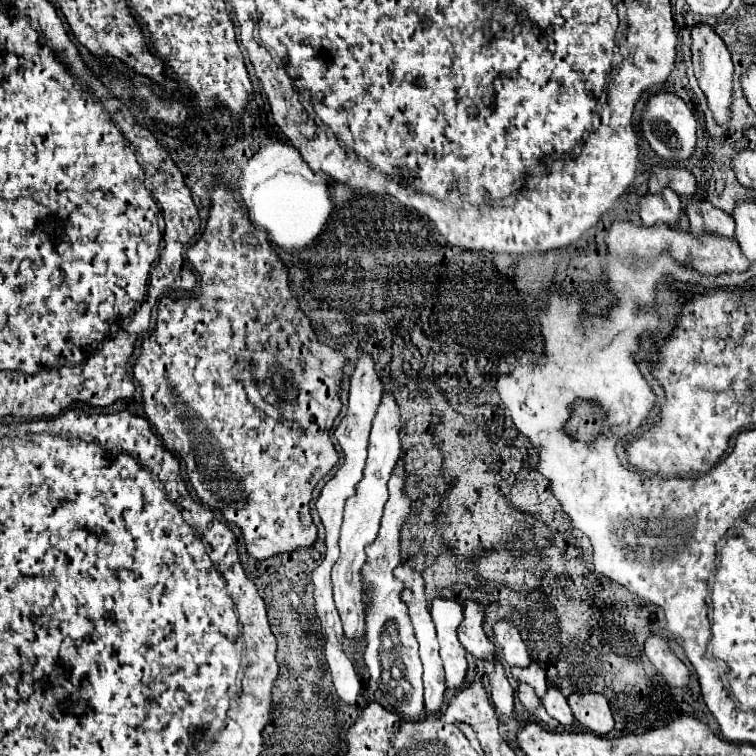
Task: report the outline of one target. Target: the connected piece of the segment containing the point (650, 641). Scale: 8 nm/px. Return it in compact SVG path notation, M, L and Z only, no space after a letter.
M650 635L644 643L644 651L648 655L648 659L652 661L652 665L656 667L656 671L674 687L686 687L690 671L688 667L672 653L672 649L668 647L668 641L664 637L658 635Z

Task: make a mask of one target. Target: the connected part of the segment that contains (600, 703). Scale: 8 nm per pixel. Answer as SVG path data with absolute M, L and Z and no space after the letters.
M572 693L568 697L570 709L586 729L596 735L606 735L614 727L608 699L600 693Z

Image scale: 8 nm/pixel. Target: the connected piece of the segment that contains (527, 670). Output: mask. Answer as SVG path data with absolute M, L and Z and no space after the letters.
M532 661L528 667L512 667L512 675L514 675L514 679L518 679L518 681L524 681L524 683L528 683L528 685L532 685L534 687L534 691L536 691L536 695L542 699L544 695L542 693L546 693L546 673L544 673L544 669L536 663L536 661Z

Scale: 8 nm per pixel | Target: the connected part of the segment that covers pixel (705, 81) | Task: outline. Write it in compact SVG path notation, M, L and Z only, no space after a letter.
M698 23L690 29L690 51L692 51L692 65L694 65L694 75L700 83L700 89L704 91L704 95L708 97L710 103L710 111L714 113L716 123L724 125L728 121L728 113L730 113L730 99L732 99L732 59L730 59L730 51L726 49L724 41L716 35L716 31L706 25L706 23Z

